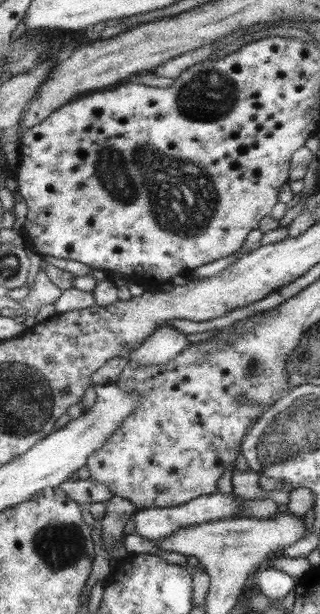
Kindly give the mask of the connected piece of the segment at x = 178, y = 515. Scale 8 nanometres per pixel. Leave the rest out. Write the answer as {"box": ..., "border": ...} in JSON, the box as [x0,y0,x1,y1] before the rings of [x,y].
{"box":[132,492,241,540],"border":[[[220,492],[203,495],[194,498],[192,501],[185,502],[183,505],[178,505],[170,508],[145,508],[139,509],[133,514],[132,520],[135,526],[134,534],[143,536],[148,540],[160,540],[171,536],[173,532],[177,532],[181,528],[189,528],[195,524],[203,524],[211,520],[232,519],[239,516],[241,512],[241,504],[238,498],[232,495],[225,495]]]}

